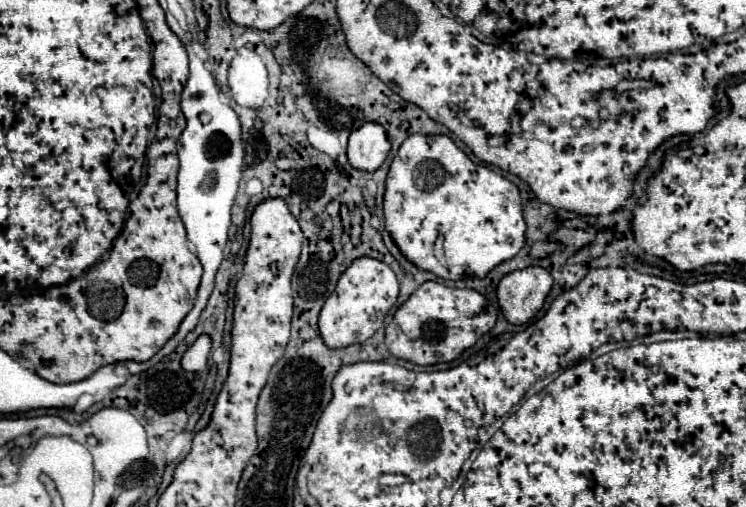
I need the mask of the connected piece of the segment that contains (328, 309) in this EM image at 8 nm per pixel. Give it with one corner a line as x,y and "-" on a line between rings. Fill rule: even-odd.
374,258
354,260
340,276
334,292
324,302
318,318
318,328
328,348
344,348
372,337
384,324
388,310
398,298
398,280
390,266

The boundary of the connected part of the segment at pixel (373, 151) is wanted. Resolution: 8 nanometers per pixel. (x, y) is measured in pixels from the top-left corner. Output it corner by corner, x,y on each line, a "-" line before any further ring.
366,122
348,138
348,162
358,170
378,170
388,152
390,140
386,136
386,130
376,122

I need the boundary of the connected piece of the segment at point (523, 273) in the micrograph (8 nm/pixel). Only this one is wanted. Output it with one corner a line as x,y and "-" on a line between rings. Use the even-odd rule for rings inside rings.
540,266
506,274
496,290
504,318
512,324
526,324
538,314
550,288
552,276

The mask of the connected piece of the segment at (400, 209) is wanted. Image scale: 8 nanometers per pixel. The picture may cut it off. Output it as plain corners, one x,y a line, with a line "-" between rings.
412,134
408,136
402,146
398,148
392,164
390,164
390,172
388,172
388,178
385,181
385,193
384,193
384,222
385,228
390,232
392,240
396,242
396,246
400,248
400,252
420,270
428,270
428,272
434,272
436,276
440,278
446,278
446,280
460,280
464,276
476,276
476,278
484,278
492,268
496,268
500,262
504,260
510,260
514,258
520,248
526,244
526,222
524,222
524,216
522,216
522,202
520,202
520,190
514,182
510,182
508,178
504,178
502,174
486,168
486,166
480,166
480,164
474,164
448,136
442,136
442,134

